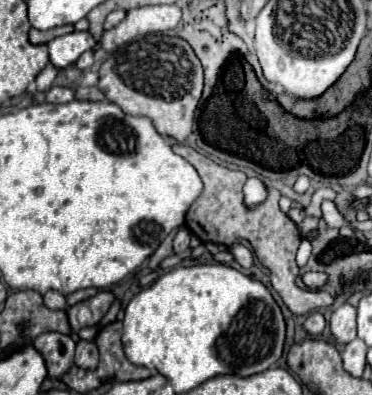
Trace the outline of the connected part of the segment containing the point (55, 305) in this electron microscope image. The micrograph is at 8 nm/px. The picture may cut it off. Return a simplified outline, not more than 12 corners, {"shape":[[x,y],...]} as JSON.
{"shape":[[47,291],[43,303],[49,309],[65,309],[65,297],[59,291]]}

